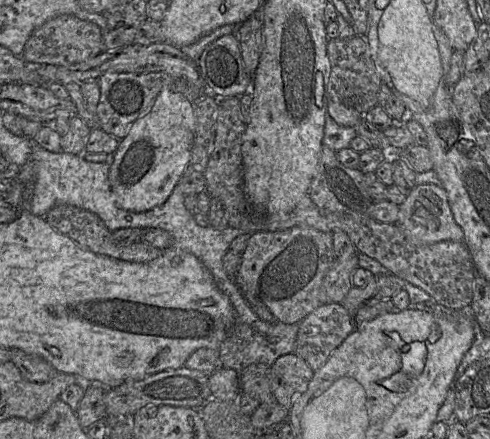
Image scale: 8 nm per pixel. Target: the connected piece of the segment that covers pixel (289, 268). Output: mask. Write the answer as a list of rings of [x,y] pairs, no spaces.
[[[305,225],[275,232],[257,231],[250,235],[241,255],[241,265],[231,278],[247,302],[259,300],[277,321],[298,324],[309,313],[326,304],[323,281],[335,261],[331,233]]]

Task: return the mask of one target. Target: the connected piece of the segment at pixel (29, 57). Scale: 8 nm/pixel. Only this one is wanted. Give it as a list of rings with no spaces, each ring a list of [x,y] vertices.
[[[70,14],[54,17],[35,29],[28,38],[22,58],[26,63],[67,66],[84,62],[102,52],[102,29],[95,23]]]

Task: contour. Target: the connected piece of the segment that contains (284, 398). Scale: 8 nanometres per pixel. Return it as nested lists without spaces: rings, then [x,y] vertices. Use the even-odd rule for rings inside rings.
[[[297,354],[278,357],[270,366],[270,382],[274,399],[290,410],[295,399],[303,394],[314,376],[314,371]]]

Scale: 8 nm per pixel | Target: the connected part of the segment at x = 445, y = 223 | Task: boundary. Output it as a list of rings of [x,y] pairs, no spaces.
[[[432,183],[416,185],[399,205],[397,224],[405,236],[415,244],[434,244],[440,241],[463,241],[464,232],[451,211],[447,192],[442,186]]]

